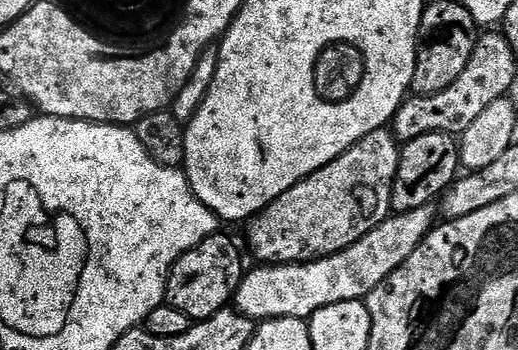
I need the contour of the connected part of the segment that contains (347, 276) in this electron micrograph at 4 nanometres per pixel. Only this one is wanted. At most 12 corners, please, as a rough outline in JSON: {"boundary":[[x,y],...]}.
{"boundary":[[433,207],[391,215],[342,252],[254,266],[233,307],[309,321],[360,300],[435,227]]}

